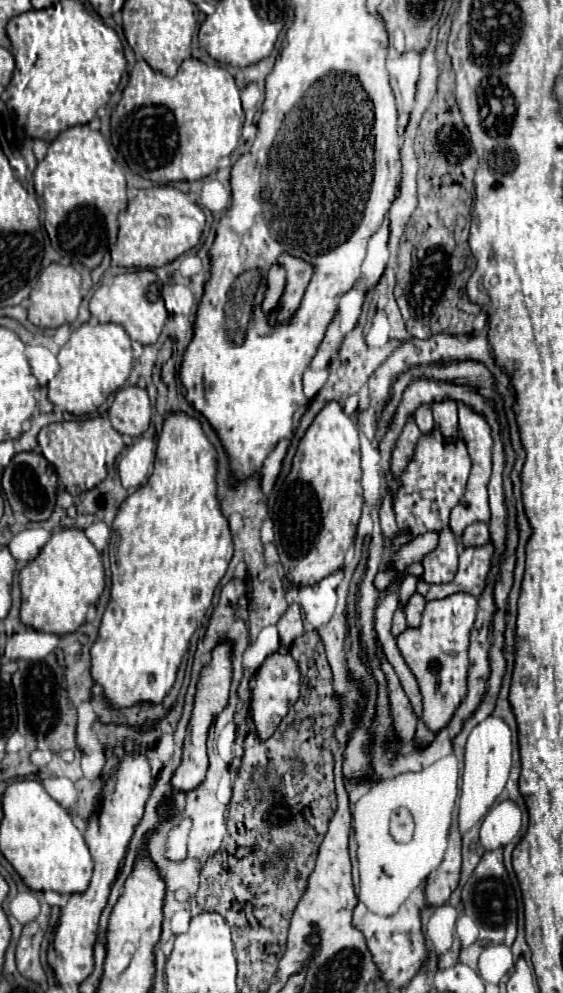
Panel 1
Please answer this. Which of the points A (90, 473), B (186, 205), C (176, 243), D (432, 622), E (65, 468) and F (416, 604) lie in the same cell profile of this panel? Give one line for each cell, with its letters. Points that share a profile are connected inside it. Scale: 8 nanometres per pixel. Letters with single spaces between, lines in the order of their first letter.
A E
B C
D
F

